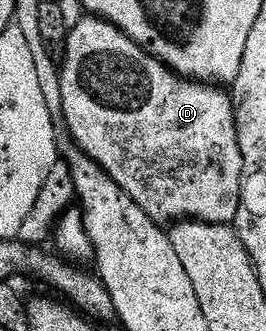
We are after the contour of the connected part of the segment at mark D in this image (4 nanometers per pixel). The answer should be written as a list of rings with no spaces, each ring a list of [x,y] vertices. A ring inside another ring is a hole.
[[[83,17],[69,29],[69,35],[65,39],[63,48],[65,60],[60,60],[61,72],[61,100],[63,101],[63,124],[67,129],[68,138],[72,139],[92,163],[97,164],[105,176],[113,182],[151,221],[162,225],[172,225],[178,221],[200,221],[203,223],[223,223],[233,225],[237,222],[239,213],[239,201],[241,200],[241,179],[243,177],[243,153],[239,153],[239,137],[237,136],[237,122],[233,112],[233,100],[228,94],[225,95],[220,86],[208,83],[198,83],[191,79],[184,79],[182,75],[176,75],[170,71],[164,63],[160,63],[154,55],[149,55],[127,33],[119,30],[114,23],[108,23],[106,19],[96,17]]]

